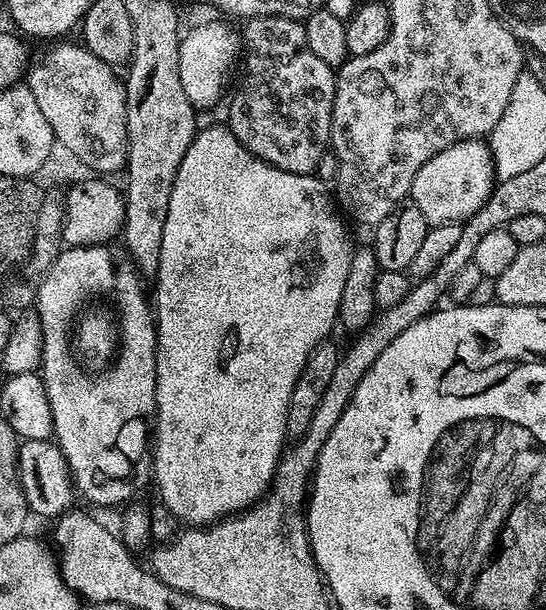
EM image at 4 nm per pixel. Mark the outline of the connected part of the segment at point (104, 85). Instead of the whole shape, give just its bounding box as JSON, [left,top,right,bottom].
[25,44,129,174]

